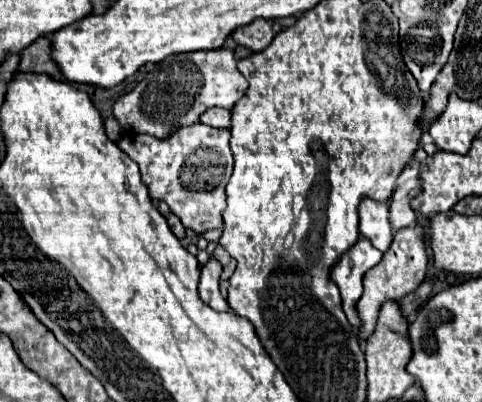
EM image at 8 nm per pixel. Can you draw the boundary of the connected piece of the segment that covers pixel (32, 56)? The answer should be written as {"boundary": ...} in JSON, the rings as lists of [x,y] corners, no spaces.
{"boundary":[[[40,37],[36,39],[32,45],[28,45],[22,53],[20,53],[20,65],[18,71],[22,73],[44,73],[52,79],[64,81],[64,77],[60,75],[60,69],[56,67],[56,63],[50,57],[50,41],[48,37]]]}

